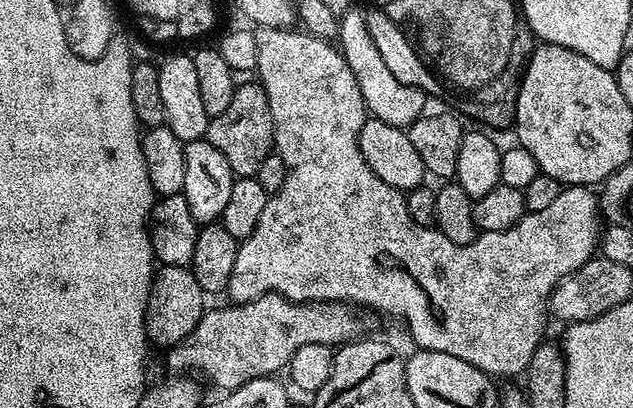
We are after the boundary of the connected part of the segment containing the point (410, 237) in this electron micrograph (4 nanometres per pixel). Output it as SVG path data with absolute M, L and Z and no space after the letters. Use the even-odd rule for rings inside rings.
M261 28L255 29L256 45L258 46L258 62L255 75L258 83L266 90L266 98L270 98L270 114L274 118L274 134L276 135L275 151L286 162L288 173L286 182L282 182L282 190L271 193L266 202L266 210L262 210L262 218L258 218L258 226L254 226L254 234L239 241L236 257L234 258L234 274L230 274L230 282L226 289L227 299L233 304L245 304L259 296L277 292L295 304L323 304L325 302L339 302L349 306L359 306L361 309L373 308L376 312L385 312L396 320L408 324L408 332L412 335L413 345L417 349L426 351L445 351L455 358L462 358L478 370L487 373L492 378L497 376L516 376L527 373L530 358L534 358L534 350L545 339L544 327L550 321L548 300L552 291L565 278L577 272L584 264L597 255L598 245L602 235L602 213L595 191L584 186L561 187L558 199L546 210L528 212L510 230L505 232L480 232L474 242L469 244L455 244L442 234L440 229L433 226L418 226L414 218L410 218L410 210L406 210L405 193L394 186L386 186L370 166L366 166L366 158L362 158L360 149L360 131L366 119L364 99L358 90L358 82L346 62L344 53L335 43L320 40L305 30L292 28Z

